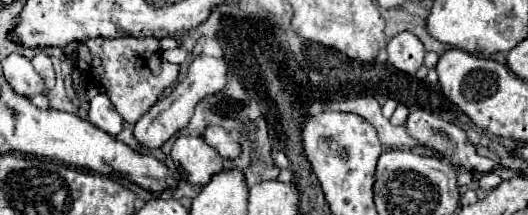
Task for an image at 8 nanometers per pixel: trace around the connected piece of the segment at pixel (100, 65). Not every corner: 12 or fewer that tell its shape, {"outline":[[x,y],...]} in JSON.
{"outline":[[152,37],[88,39],[92,77],[126,123],[180,65]]}

